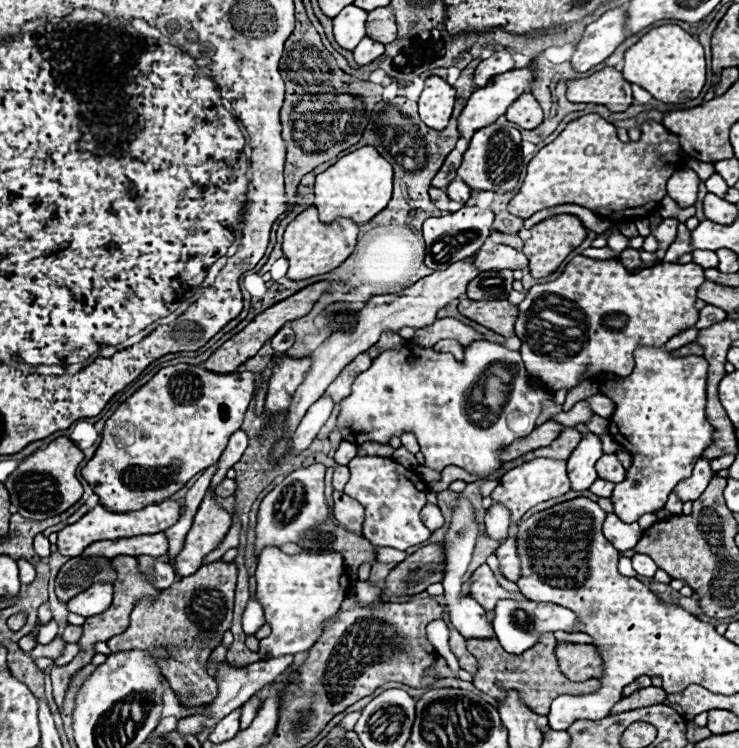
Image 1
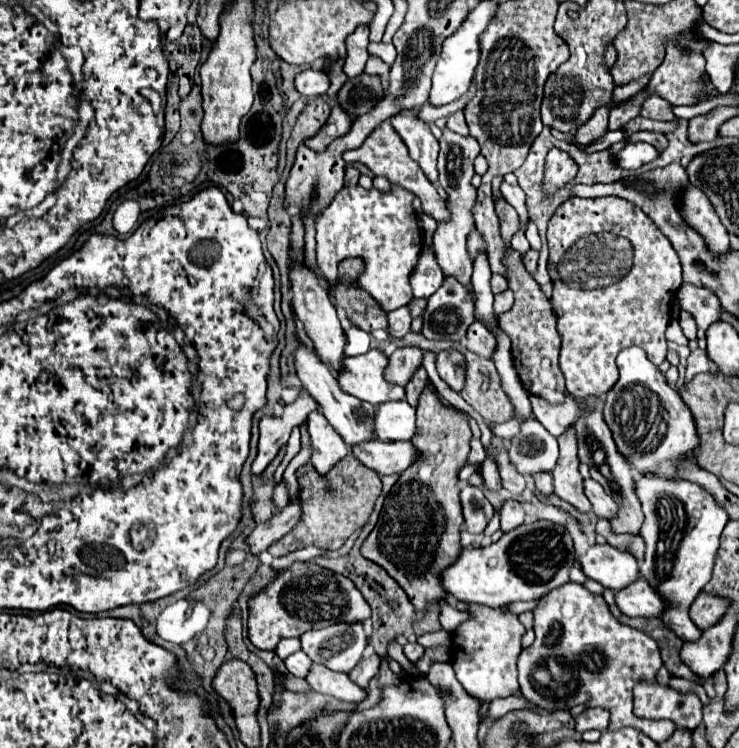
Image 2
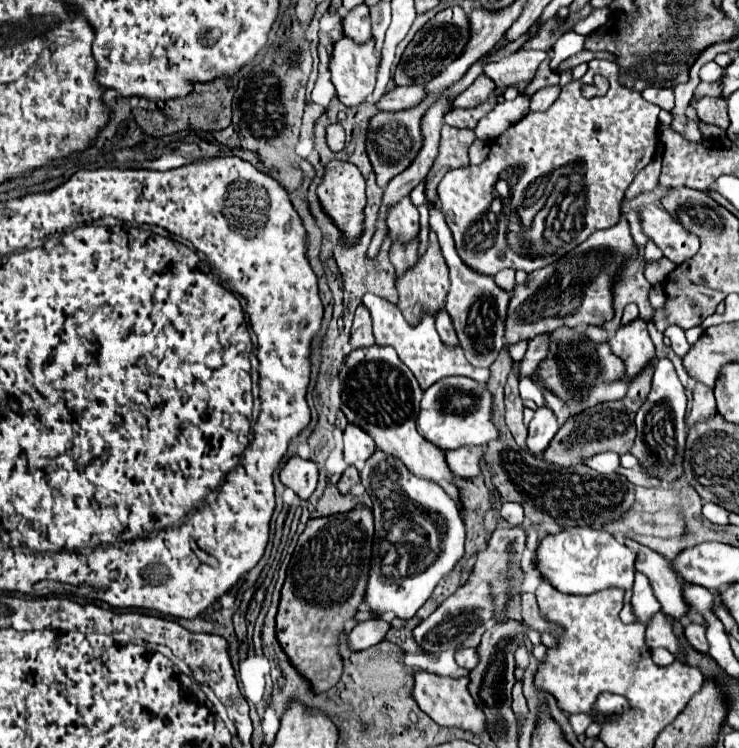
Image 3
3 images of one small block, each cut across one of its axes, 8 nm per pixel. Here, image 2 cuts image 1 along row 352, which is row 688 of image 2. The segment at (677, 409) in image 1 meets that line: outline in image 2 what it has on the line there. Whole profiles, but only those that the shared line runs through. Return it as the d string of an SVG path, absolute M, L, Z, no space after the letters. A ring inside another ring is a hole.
M642 682L634 687L634 714L638 718L648 718L648 720L670 720L674 722L676 730L690 730L694 732L698 728L698 724L702 722L702 702L694 692L676 692L664 684L658 682Z

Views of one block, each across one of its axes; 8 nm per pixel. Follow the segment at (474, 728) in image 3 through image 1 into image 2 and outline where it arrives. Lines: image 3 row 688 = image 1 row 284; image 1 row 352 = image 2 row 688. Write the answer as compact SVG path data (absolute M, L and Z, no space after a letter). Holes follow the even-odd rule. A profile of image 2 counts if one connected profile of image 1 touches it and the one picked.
M312 664L310 672L306 676L306 682L314 692L334 696L338 700L350 700L350 702L360 702L366 698L366 690L358 688L348 674L332 672L322 664Z

